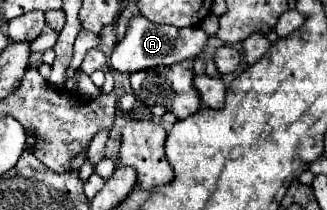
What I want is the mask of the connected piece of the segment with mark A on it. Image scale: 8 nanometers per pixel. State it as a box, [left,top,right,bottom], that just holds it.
[109,16,209,74]

